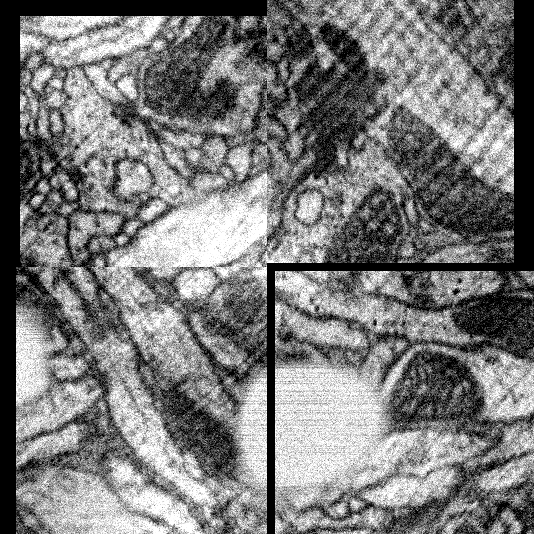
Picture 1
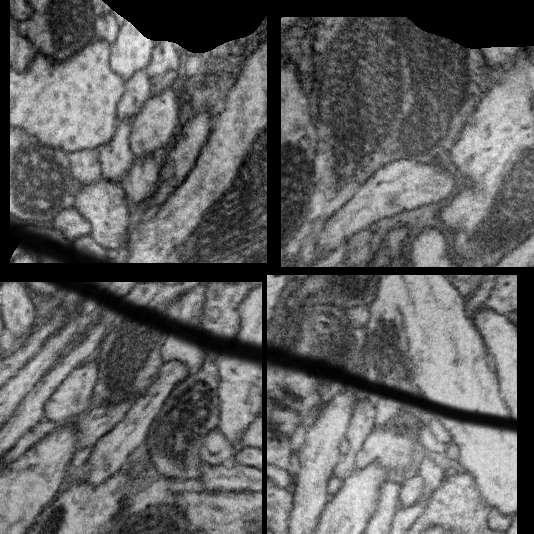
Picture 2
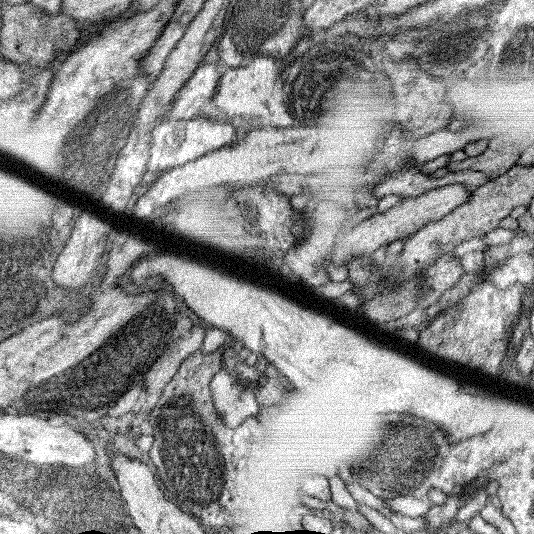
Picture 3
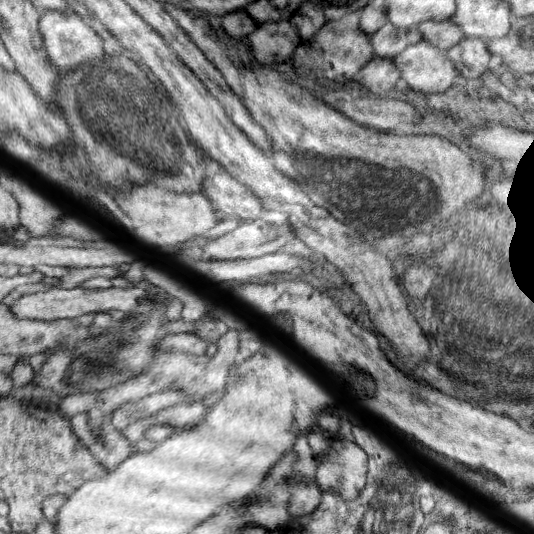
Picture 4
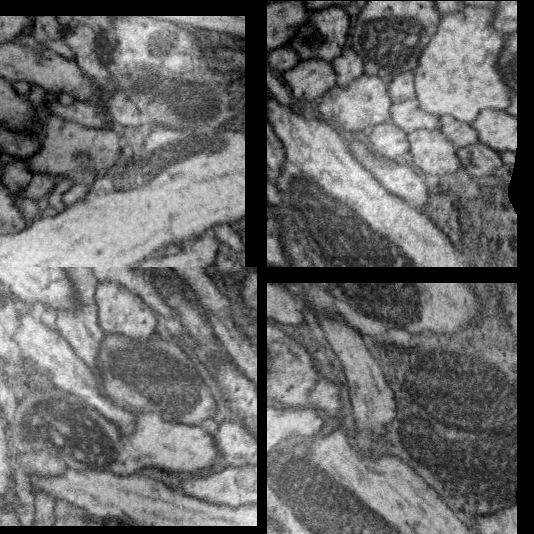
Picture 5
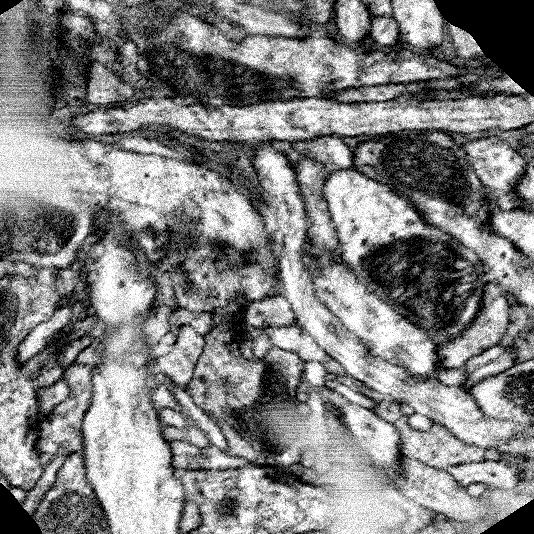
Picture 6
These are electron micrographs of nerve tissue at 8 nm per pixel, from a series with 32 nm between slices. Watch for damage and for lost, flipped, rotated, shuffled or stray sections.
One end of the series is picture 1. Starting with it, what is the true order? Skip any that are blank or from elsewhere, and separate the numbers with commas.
1, 6, 4, 3, 5, 2

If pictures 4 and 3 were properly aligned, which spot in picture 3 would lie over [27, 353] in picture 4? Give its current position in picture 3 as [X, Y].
[465, 242]

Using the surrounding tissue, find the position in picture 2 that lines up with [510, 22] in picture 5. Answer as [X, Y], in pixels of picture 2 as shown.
[20, 43]

